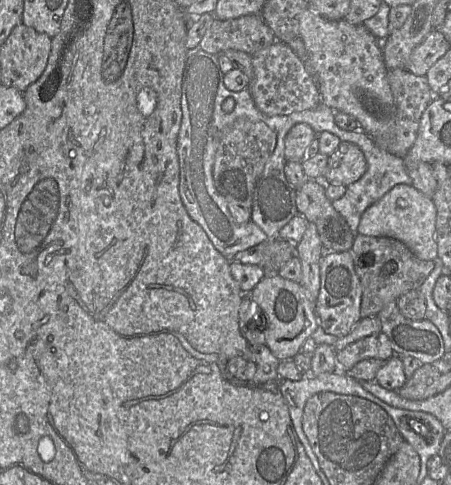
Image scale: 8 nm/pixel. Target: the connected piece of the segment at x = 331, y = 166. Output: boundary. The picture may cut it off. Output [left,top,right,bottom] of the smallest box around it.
[313,141,367,186]

